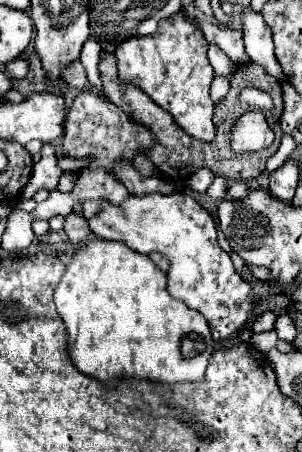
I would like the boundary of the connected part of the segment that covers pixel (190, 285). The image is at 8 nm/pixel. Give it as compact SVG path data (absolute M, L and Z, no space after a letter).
M171 192L171 196L127 196L123 204L101 204L101 210L89 218L95 236L127 244L141 254L161 252L169 258L169 294L199 310L215 340L239 334L253 318L251 284L235 272L229 254L217 242L217 228L211 214L189 194Z

